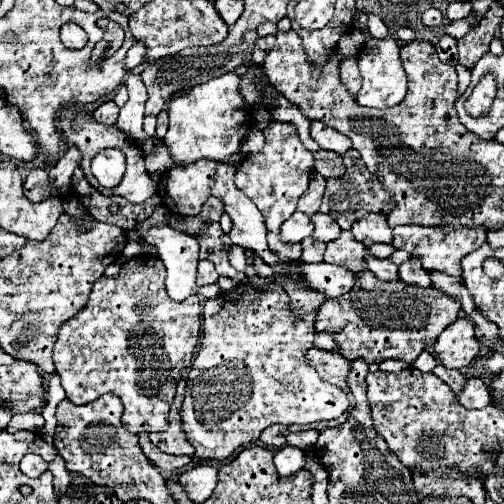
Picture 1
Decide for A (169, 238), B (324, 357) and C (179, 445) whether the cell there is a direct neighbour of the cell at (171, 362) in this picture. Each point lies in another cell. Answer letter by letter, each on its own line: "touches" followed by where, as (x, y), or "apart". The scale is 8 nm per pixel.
A: touches (165, 284)
B: apart
C: touches (171, 405)

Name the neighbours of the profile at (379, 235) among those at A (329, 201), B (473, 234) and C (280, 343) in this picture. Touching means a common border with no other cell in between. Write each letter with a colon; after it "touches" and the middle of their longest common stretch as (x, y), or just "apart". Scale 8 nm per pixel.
A: touches (364, 215)
B: touches (393, 236)
C: apart

